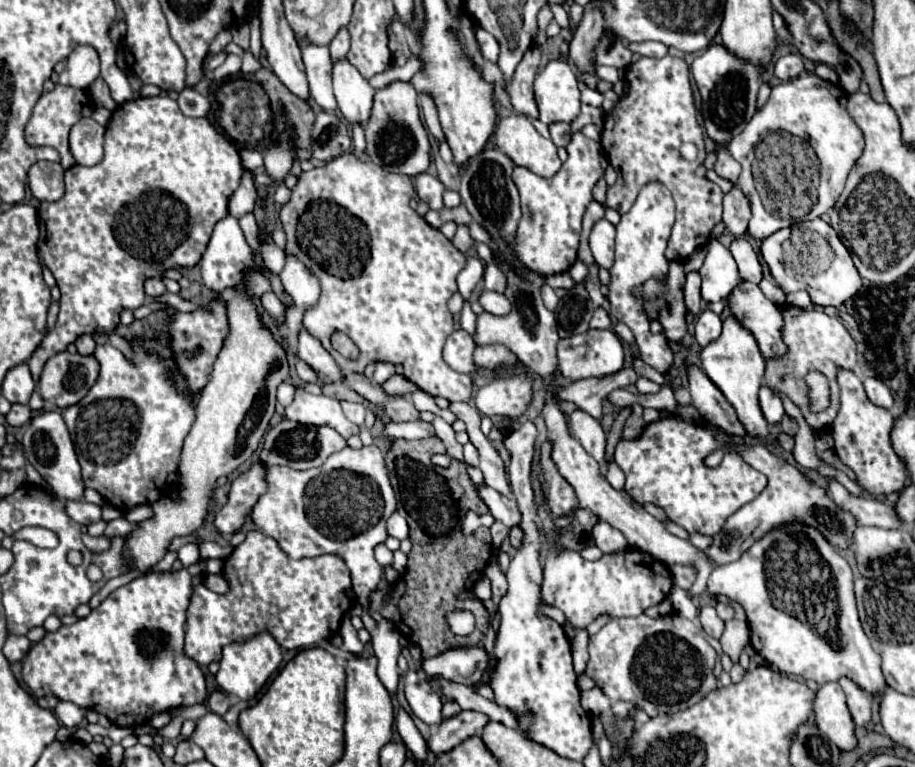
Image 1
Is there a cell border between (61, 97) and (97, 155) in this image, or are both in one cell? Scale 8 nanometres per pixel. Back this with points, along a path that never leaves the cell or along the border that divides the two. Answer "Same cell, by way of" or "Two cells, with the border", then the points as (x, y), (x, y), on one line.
Two cells, with the border (76, 164), (69, 147), (68, 138), (71, 127), (86, 114)

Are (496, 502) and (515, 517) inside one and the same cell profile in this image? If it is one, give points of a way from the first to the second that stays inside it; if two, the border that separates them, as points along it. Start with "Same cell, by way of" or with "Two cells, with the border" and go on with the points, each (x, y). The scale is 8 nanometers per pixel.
Same cell, by way of (514, 518)

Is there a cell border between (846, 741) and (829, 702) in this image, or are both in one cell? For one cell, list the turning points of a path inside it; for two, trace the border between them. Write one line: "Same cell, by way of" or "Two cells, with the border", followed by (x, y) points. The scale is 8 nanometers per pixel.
Same cell, by way of (838, 722)

